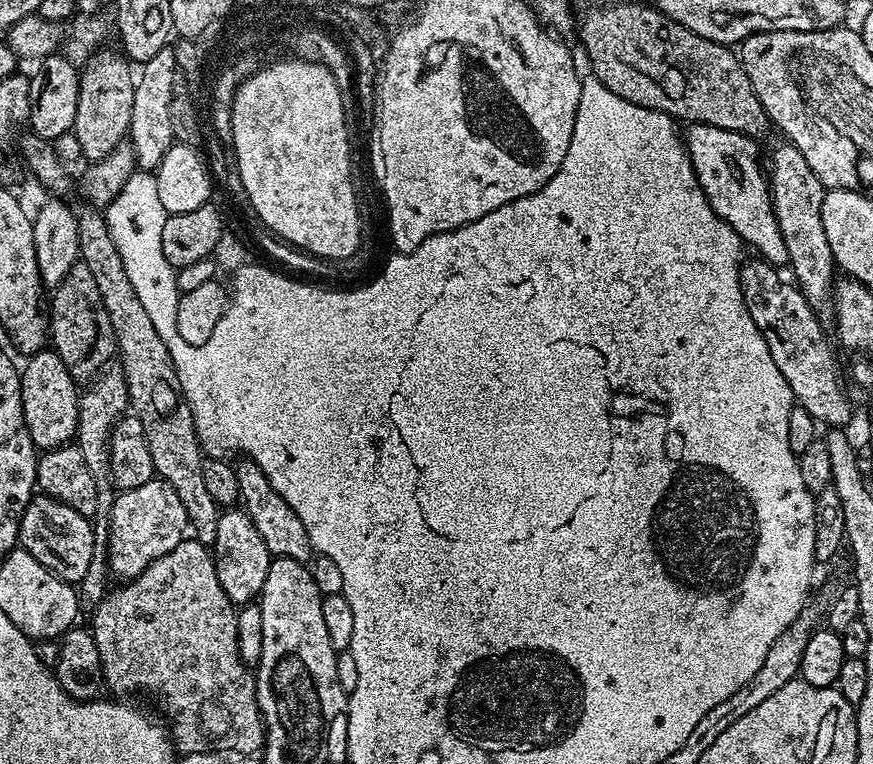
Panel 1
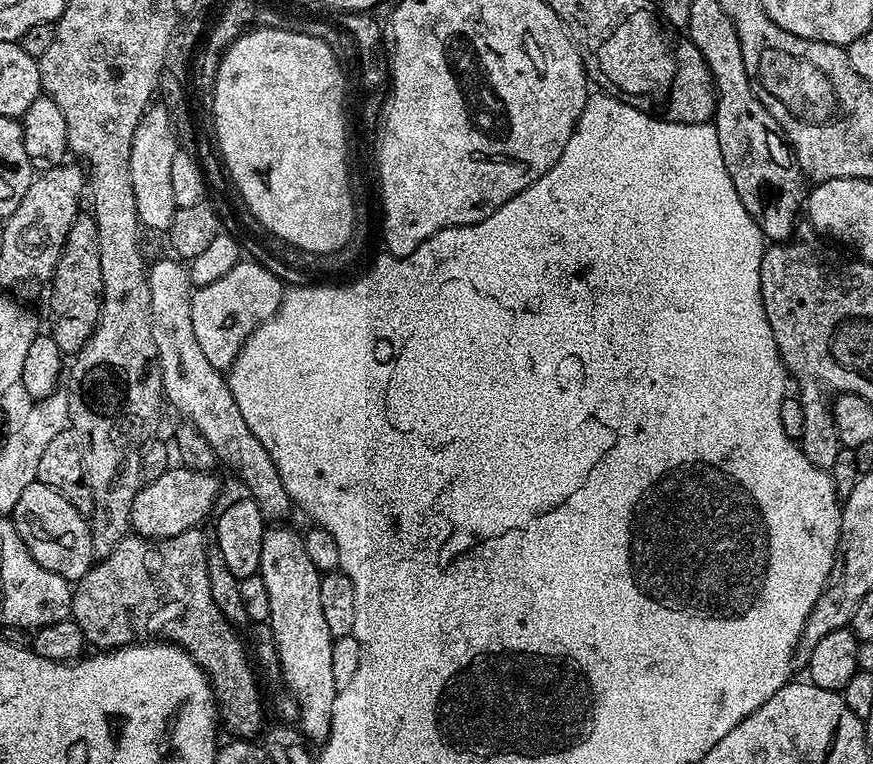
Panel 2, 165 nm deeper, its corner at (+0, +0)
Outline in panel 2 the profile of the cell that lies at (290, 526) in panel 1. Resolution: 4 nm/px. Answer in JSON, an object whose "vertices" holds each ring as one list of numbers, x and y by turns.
{"vertices":[[171,259,160,260,156,265,153,263,148,270,150,330,154,334,154,346,160,359,164,399,184,415,181,417,187,423,194,425,206,442,210,442,210,450,214,450,217,461,240,475,248,491,245,493,258,506,265,521,283,521,280,519,294,508,290,494,286,494,278,466,274,466,266,446,262,446,262,442,254,438,254,430,246,426,246,418,242,418,242,410,238,410,238,402,234,402,225,373,210,366,202,346,198,346,192,317,194,287,189,269,179,259]]}

